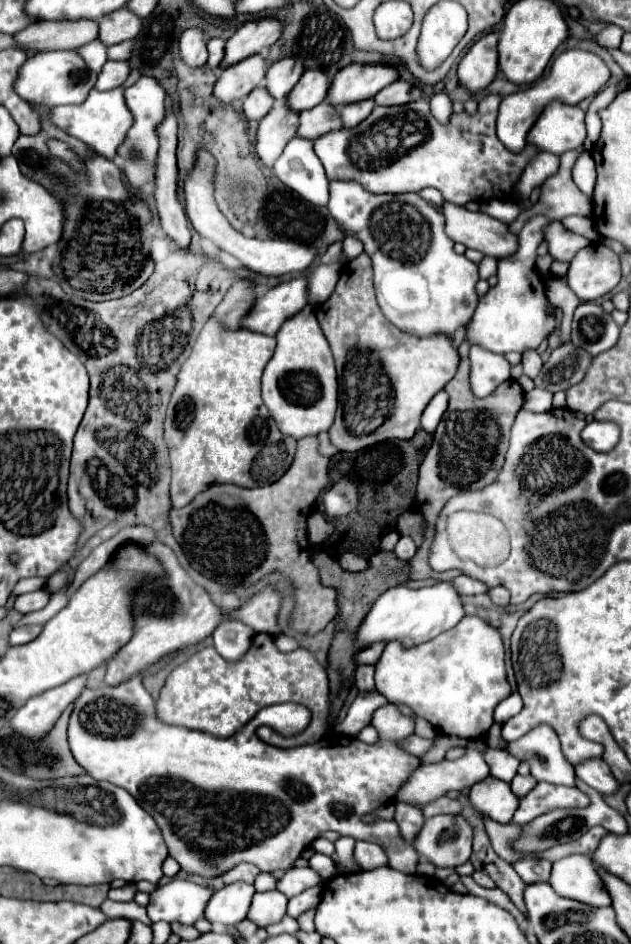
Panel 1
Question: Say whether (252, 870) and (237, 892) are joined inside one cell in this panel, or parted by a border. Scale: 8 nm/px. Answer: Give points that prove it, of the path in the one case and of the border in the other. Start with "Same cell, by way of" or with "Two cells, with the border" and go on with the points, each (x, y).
Two cells, with the border (214, 890), (221, 889), (222, 887), (225, 887), (226, 885), (231, 885), (235, 882), (253, 884)

